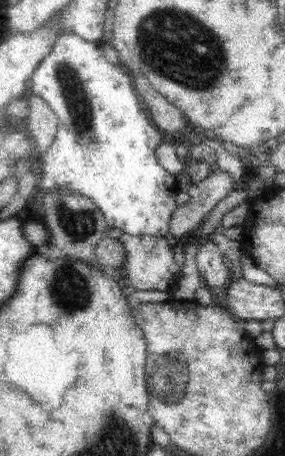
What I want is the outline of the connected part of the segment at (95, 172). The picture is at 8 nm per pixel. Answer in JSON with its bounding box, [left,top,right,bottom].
[27,32,178,237]

